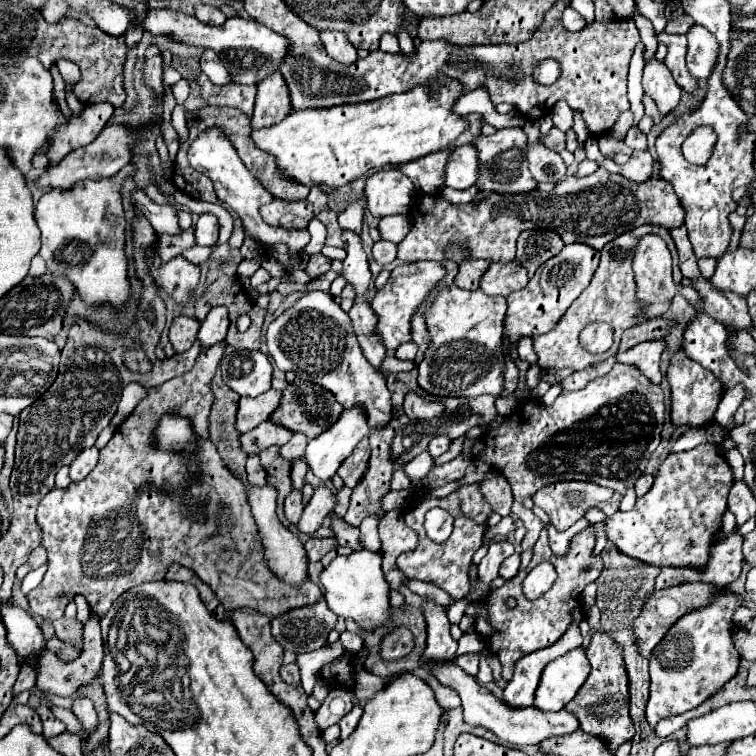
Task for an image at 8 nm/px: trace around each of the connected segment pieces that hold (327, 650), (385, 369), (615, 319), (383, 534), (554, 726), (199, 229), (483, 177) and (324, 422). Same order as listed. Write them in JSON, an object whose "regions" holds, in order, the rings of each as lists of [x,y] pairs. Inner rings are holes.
{"regions":[[[[336,641],[336,643],[328,645],[328,647],[318,649],[318,651],[296,655],[296,665],[300,667],[300,675],[302,675],[302,687],[304,687],[306,695],[308,695],[308,707],[310,707],[312,711],[316,711],[316,709],[320,707],[320,703],[312,697],[312,687],[314,687],[314,683],[318,681],[318,675],[316,675],[316,673],[320,673],[322,665],[338,659],[338,657],[342,655],[342,651],[344,651],[342,643]]],[[[388,353],[384,357],[384,363],[380,363],[380,373],[388,375],[388,373],[394,373],[394,371],[410,371],[412,367],[414,367],[412,361],[400,361],[400,359],[396,359]]],[[[646,224],[636,229],[632,229],[616,237],[614,241],[610,241],[604,249],[602,249],[602,259],[600,265],[590,281],[590,285],[582,291],[582,295],[570,305],[570,309],[564,313],[564,317],[560,319],[560,323],[546,335],[536,335],[534,337],[534,351],[538,355],[538,367],[540,369],[564,369],[570,367],[572,371],[580,371],[586,369],[598,361],[608,359],[610,355],[616,353],[618,345],[620,345],[620,335],[632,327],[634,321],[634,311],[632,311],[632,299],[634,299],[634,279],[632,279],[632,257],[634,257],[634,247],[640,241],[640,237],[644,237],[645,229],[654,227]],[[590,321],[606,321],[612,325],[614,329],[614,343],[606,353],[600,355],[592,355],[586,353],[586,349],[582,349],[582,345],[578,343],[578,335],[580,331],[590,323]]],[[[386,513],[380,521],[380,539],[382,539],[382,571],[392,589],[404,585],[404,573],[396,567],[396,557],[404,551],[410,551],[418,545],[418,535],[404,525],[400,513]]],[[[420,661],[420,667],[424,667],[432,677],[436,677],[442,685],[454,689],[460,699],[462,699],[462,709],[464,709],[464,721],[470,725],[480,725],[490,729],[496,737],[500,737],[502,741],[514,745],[514,747],[524,747],[524,745],[540,745],[544,739],[550,737],[560,737],[560,735],[568,735],[580,729],[580,723],[576,719],[576,715],[572,715],[570,711],[562,709],[556,713],[544,713],[538,711],[536,707],[526,707],[526,709],[514,709],[508,707],[506,703],[502,703],[500,699],[496,699],[484,685],[480,685],[476,681],[476,677],[468,675],[466,671],[462,671],[454,661],[444,661],[444,663],[424,663]]],[[[212,213],[200,215],[200,219],[196,223],[196,243],[206,245],[206,247],[214,247],[218,241],[219,229],[216,215],[212,215]]],[[[520,127],[510,129],[498,129],[494,135],[478,135],[474,141],[470,141],[472,147],[478,151],[480,159],[480,175],[476,179],[478,193],[472,199],[472,203],[480,203],[480,199],[486,199],[490,193],[526,193],[532,191],[532,187],[524,187],[520,183],[520,171],[518,171],[518,157],[526,155],[526,133]]],[[[294,379],[282,393],[284,399],[280,401],[280,407],[270,415],[270,421],[280,423],[280,427],[288,427],[294,433],[304,433],[308,439],[314,439],[324,433],[324,429],[332,427],[332,423],[336,423],[342,413],[342,407],[334,399],[334,395],[316,383],[304,383],[300,379]]]]}

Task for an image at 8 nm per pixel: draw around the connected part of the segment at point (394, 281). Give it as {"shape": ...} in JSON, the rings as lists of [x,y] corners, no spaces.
{"shape":[[[414,261],[414,263],[404,263],[400,267],[396,267],[390,273],[388,283],[380,289],[380,293],[376,293],[370,301],[372,311],[378,317],[376,323],[376,333],[380,335],[382,343],[386,349],[396,349],[398,345],[412,341],[410,335],[410,319],[414,315],[414,311],[422,305],[424,297],[430,293],[430,289],[438,287],[438,283],[444,279],[444,267],[436,261]]]}

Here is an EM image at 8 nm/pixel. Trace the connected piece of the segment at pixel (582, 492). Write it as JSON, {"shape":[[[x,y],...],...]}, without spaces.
{"shape":[[[562,481],[542,487],[532,499],[540,509],[546,511],[558,531],[566,531],[590,507],[608,501],[612,493],[614,491],[588,481]]]}

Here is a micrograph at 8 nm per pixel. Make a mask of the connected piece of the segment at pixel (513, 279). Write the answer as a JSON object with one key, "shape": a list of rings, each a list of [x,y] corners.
{"shape":[[[492,261],[488,271],[480,279],[480,289],[484,289],[488,295],[510,295],[512,291],[524,289],[528,285],[528,273],[520,263],[508,261],[508,263],[496,263]]]}

